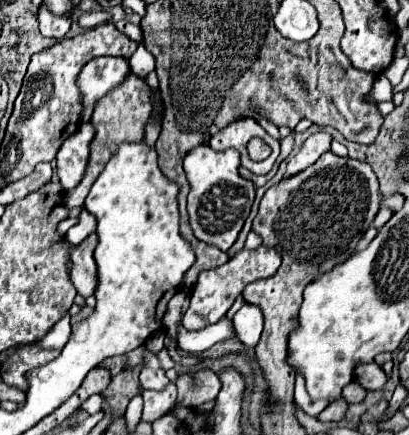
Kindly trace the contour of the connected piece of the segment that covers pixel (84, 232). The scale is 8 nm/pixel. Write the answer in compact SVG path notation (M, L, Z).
M83 209L81 215L79 215L79 225L71 227L67 231L67 239L73 243L73 245L79 245L83 239L87 239L91 233L95 233L95 219L89 217L89 213Z

